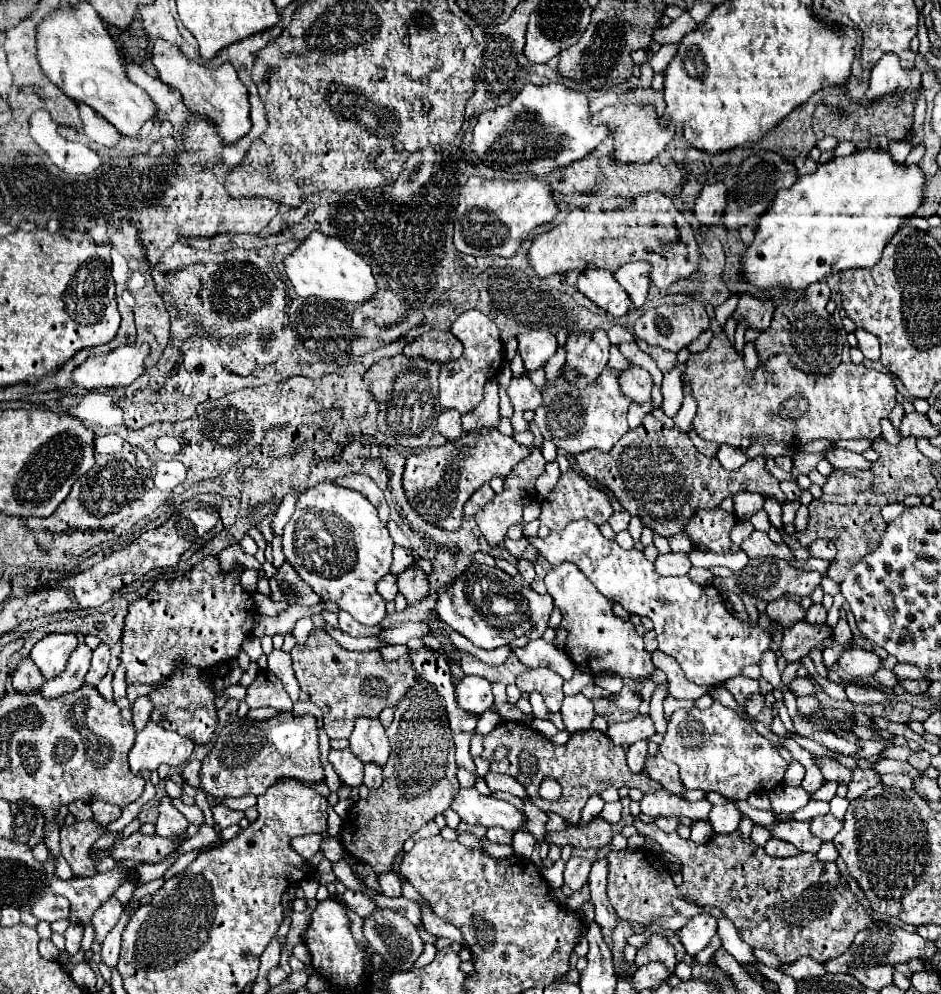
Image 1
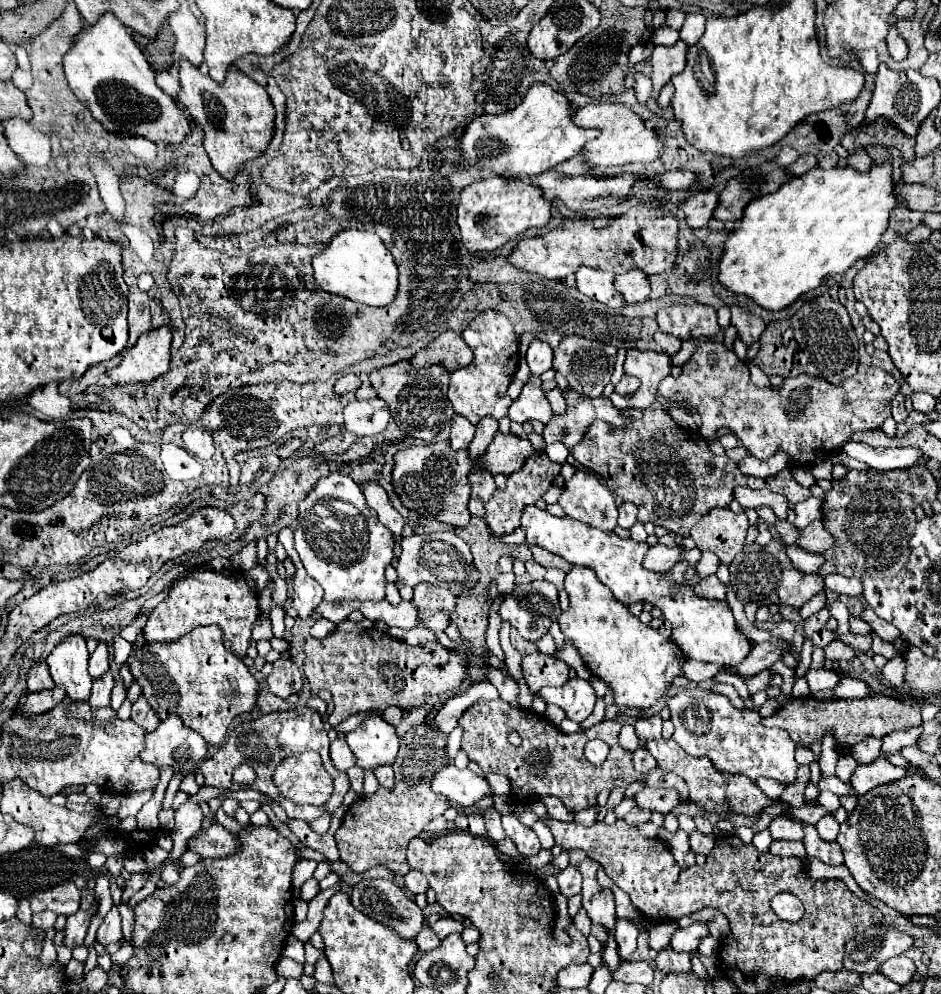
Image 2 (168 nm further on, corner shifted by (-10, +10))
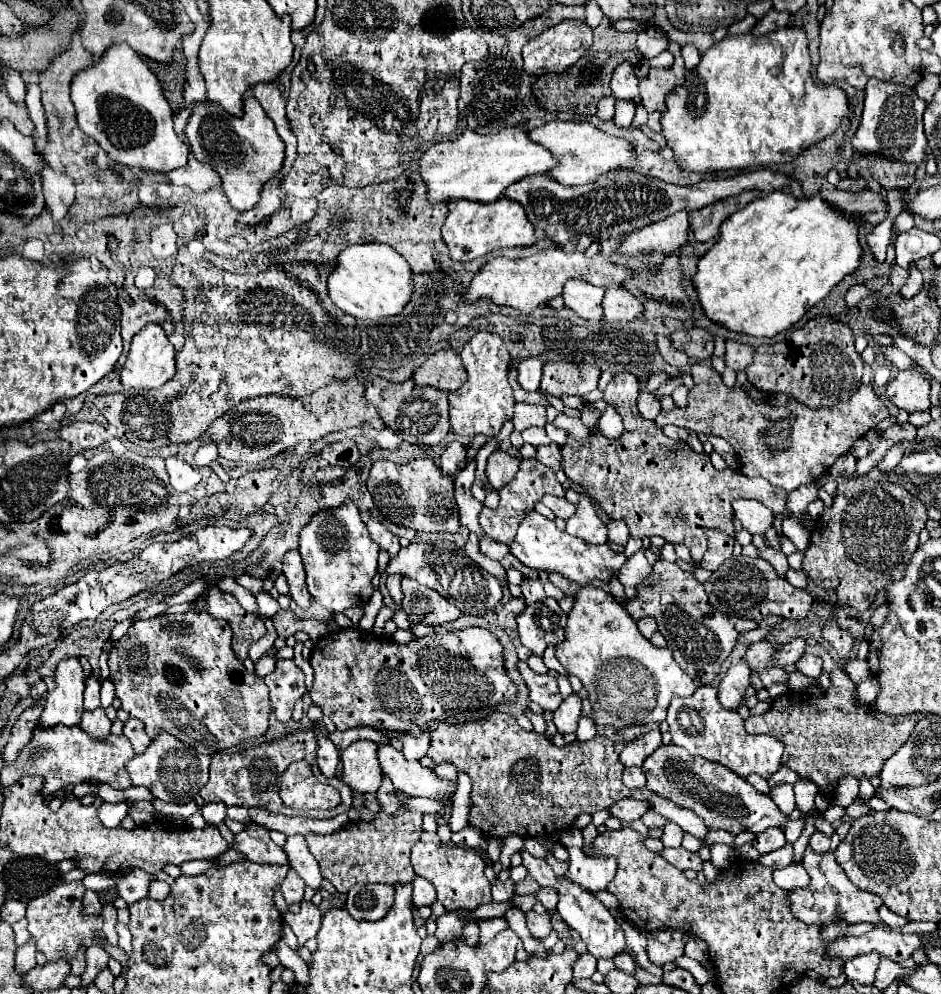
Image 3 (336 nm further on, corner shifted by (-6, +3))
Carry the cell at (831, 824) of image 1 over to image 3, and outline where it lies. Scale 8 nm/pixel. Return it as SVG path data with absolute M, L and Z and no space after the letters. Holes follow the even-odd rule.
M814 832L810 838L810 848L814 852L828 852L830 850L830 836L826 836L824 832Z

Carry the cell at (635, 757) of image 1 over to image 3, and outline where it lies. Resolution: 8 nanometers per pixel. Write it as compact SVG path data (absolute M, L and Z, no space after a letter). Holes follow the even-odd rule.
M638 766L624 768L624 778L622 778L622 782L624 782L628 788L644 788L644 786L646 786L644 770L638 768Z

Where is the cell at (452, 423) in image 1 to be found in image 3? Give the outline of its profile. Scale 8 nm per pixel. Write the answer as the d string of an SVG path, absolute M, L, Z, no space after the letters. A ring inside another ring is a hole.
M450 442L440 456L440 468L444 474L456 476L458 470L462 470L466 464L466 446L460 442Z

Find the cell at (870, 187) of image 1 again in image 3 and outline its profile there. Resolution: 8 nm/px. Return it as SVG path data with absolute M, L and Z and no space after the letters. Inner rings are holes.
M776 190L764 198L752 200L742 210L724 220L718 242L698 262L694 286L698 290L702 308L710 320L720 322L728 330L756 338L770 338L788 330L846 274L858 270L862 260L862 246L858 242L860 224L860 216L840 212L840 208L834 208L822 200L820 194L814 194L812 198L796 198L788 192Z

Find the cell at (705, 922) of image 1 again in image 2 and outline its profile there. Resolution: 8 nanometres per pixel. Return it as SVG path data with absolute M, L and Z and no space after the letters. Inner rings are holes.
M692 923L690 927L686 929L678 929L672 937L672 949L678 951L678 953L692 953L696 951L698 943L702 937L708 935L708 927L706 923Z

